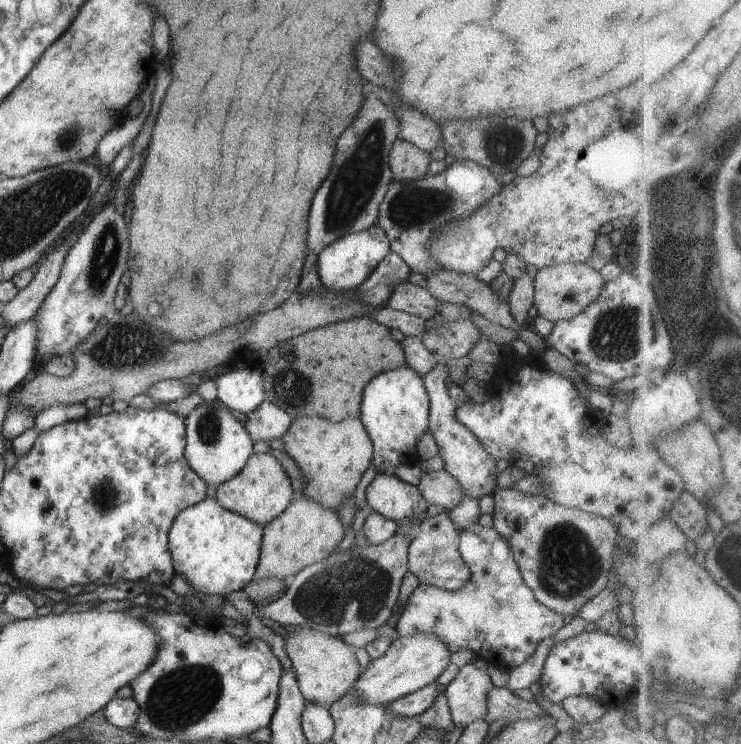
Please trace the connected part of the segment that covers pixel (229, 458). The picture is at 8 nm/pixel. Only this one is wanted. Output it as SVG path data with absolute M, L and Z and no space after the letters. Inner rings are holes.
M218 400L204 402L185 416L186 462L207 485L215 487L232 480L246 466L255 443L243 423L218 403Z

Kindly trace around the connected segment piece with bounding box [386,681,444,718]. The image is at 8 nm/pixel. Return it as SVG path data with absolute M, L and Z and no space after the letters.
M436 681L412 694L394 700L390 704L386 705L386 708L400 718L412 718L413 716L419 715L421 712L428 710L436 698L440 694L444 693L444 688L439 685Z

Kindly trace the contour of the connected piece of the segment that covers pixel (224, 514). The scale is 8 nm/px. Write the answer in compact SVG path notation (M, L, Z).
M206 497L176 516L169 530L168 550L175 573L184 576L196 592L225 597L254 579L262 534L263 527Z

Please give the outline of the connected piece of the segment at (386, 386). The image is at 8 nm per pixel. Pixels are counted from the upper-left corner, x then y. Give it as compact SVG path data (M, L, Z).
M408 366L382 372L368 382L362 392L359 417L372 441L372 463L378 473L394 475L399 465L416 462L416 443L429 430L429 406L424 380Z

